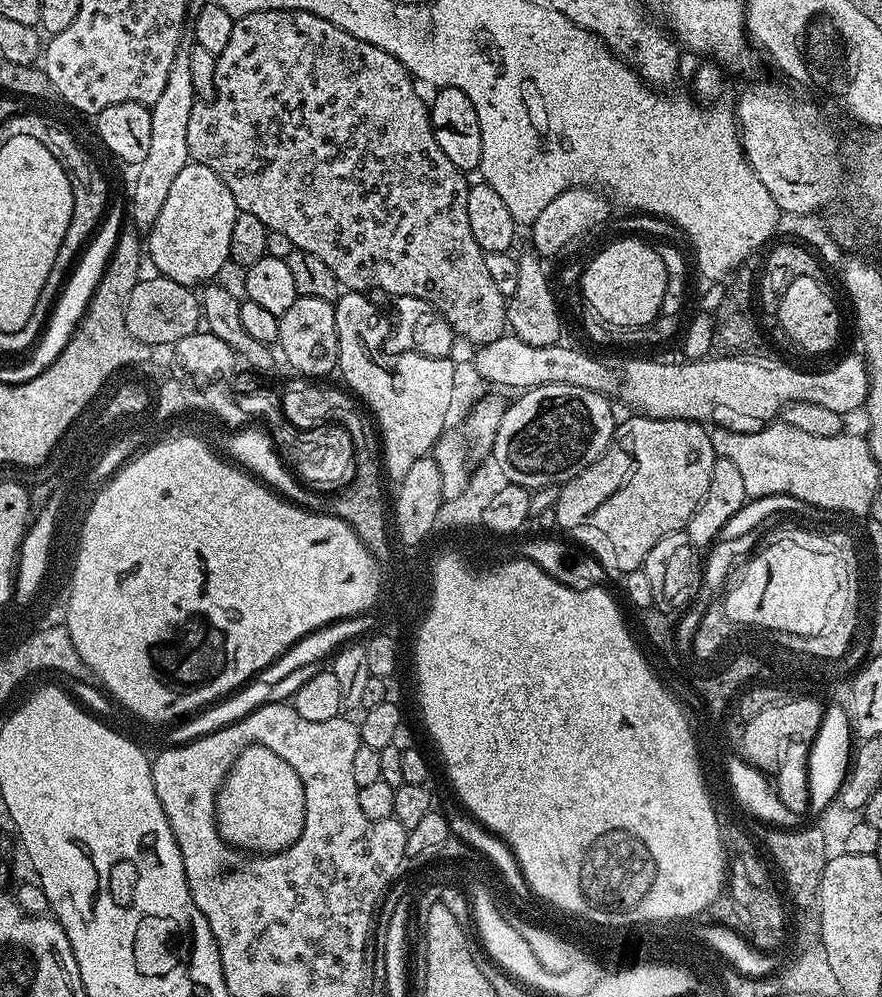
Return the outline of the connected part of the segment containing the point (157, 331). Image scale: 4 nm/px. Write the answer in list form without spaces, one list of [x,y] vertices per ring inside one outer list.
[[[152,274],[149,280],[148,277],[141,278],[134,290],[130,290],[130,298],[126,298],[126,330],[130,330],[130,334],[143,344],[174,345],[178,338],[197,332],[201,324],[199,295],[189,285],[179,284],[165,276]]]

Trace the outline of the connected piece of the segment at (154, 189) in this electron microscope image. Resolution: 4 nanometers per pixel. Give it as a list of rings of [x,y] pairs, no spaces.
[[[181,46],[174,58],[174,66],[170,66],[170,78],[166,78],[166,87],[162,89],[162,95],[158,102],[150,105],[150,151],[135,169],[136,181],[132,184],[132,197],[126,200],[127,219],[144,234],[152,229],[162,205],[170,198],[170,185],[174,183],[174,178],[190,163],[186,129],[190,122],[190,110],[194,110],[198,103],[190,75],[191,53],[191,47]]]

